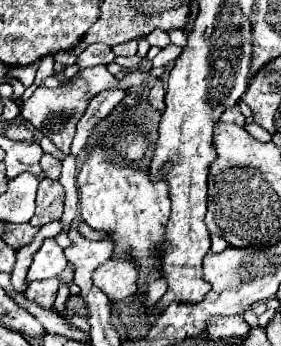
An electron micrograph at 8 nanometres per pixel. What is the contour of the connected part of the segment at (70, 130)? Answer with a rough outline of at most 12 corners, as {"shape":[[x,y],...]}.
{"shape":[[106,66],[84,68],[72,86],[36,88],[22,120],[70,154],[90,100],[126,88]]}

